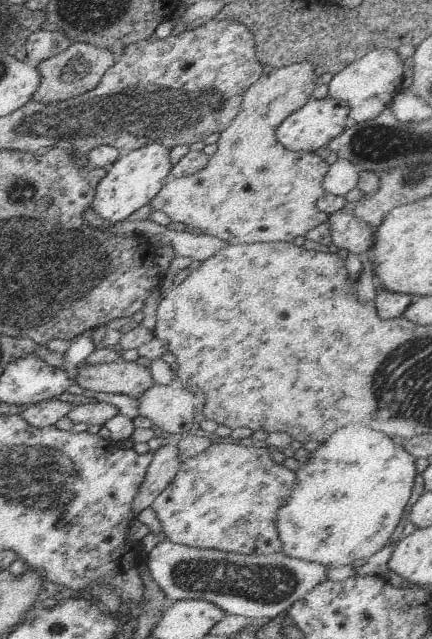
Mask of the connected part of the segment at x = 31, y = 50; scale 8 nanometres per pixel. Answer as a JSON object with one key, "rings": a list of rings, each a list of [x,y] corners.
{"rings":[[[34,32],[26,40],[27,62],[30,66],[37,66],[40,62],[64,52],[70,46],[70,38],[60,32]]]}

